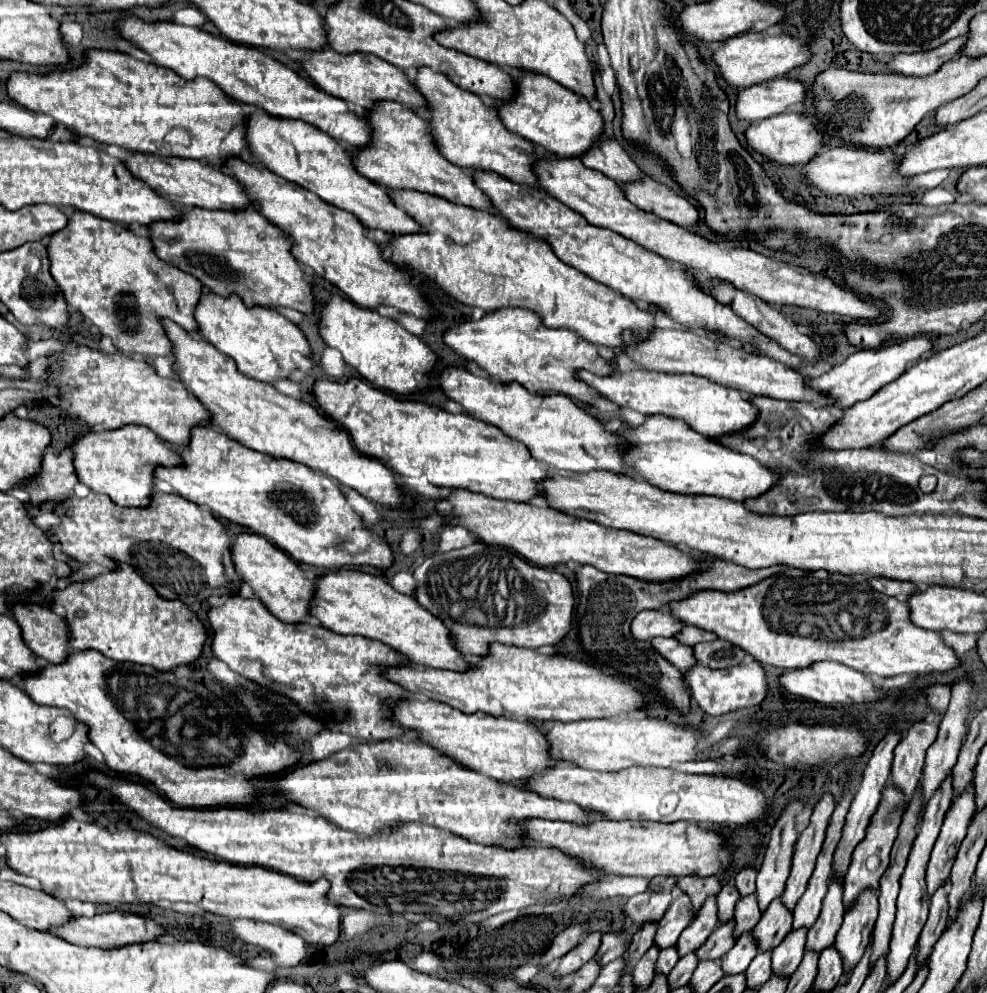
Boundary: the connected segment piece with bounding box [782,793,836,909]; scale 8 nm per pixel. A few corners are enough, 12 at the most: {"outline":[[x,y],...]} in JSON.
{"outline":[[824,793],[796,841],[782,901],[794,909],[820,855],[834,795]]}

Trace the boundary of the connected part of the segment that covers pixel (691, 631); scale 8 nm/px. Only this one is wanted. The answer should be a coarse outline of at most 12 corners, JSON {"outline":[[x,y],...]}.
{"outline":[[684,625],[674,635],[676,641],[694,647],[714,641],[716,635],[692,625]]}

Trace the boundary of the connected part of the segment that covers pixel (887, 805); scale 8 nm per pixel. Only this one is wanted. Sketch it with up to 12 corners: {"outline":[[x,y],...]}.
{"outline":[[900,791],[884,795],[868,835],[852,853],[844,879],[844,907],[862,889],[878,887],[902,815]]}

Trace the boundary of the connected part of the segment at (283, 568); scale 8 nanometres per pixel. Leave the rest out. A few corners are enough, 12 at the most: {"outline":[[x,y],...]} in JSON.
{"outline":[[248,531],[232,563],[280,621],[308,615],[314,583],[296,561]]}

